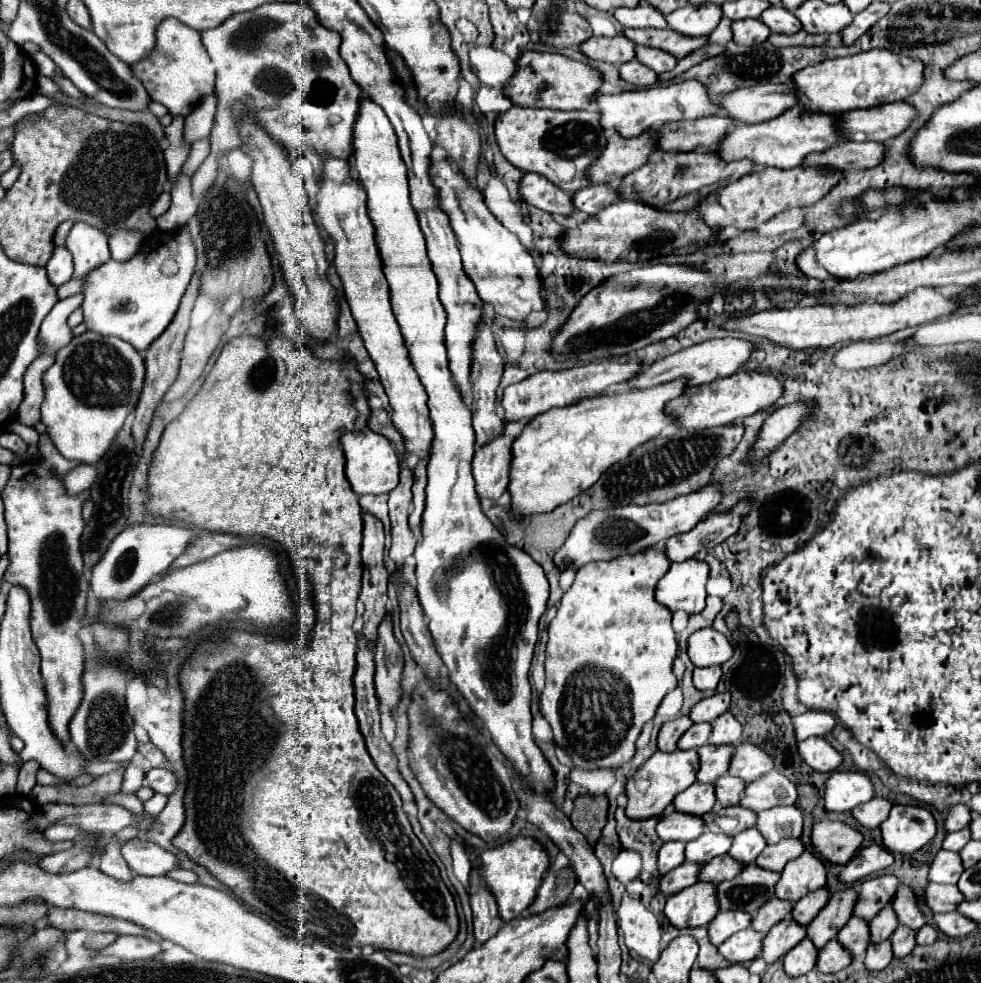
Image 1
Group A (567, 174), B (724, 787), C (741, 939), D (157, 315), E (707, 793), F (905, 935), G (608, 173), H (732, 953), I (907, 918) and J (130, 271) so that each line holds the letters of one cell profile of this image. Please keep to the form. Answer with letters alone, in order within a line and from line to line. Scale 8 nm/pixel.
A
B
C H
D J
E
F
G
I

